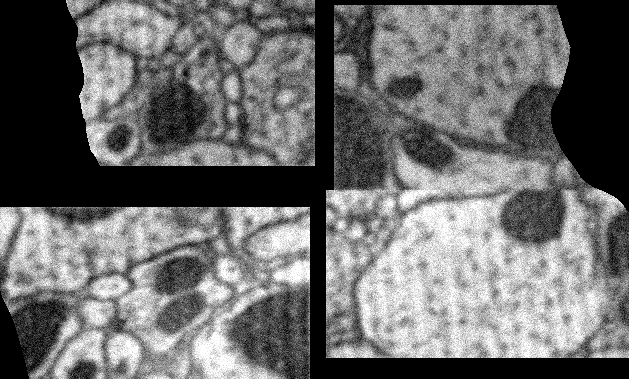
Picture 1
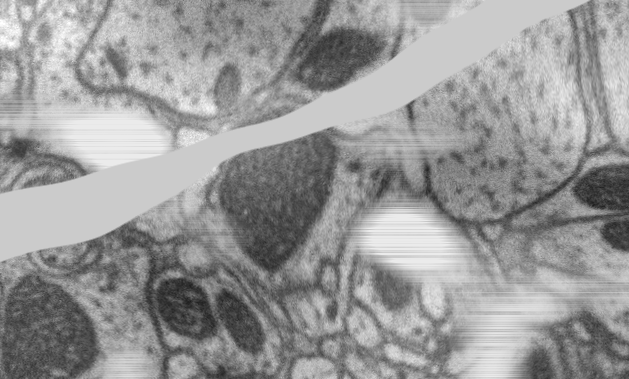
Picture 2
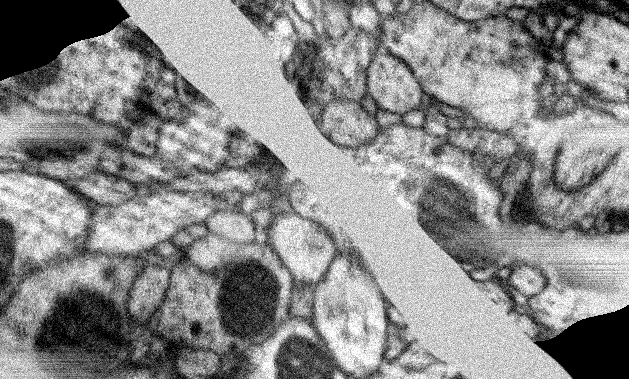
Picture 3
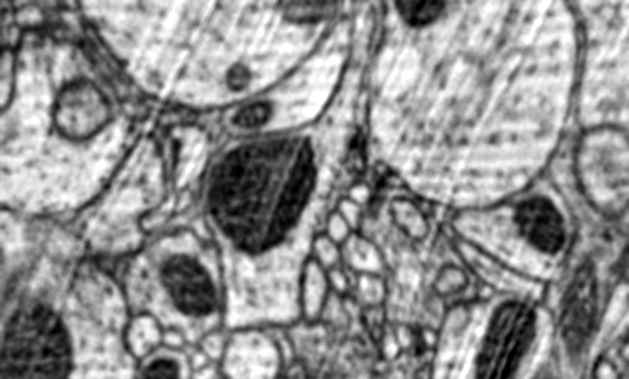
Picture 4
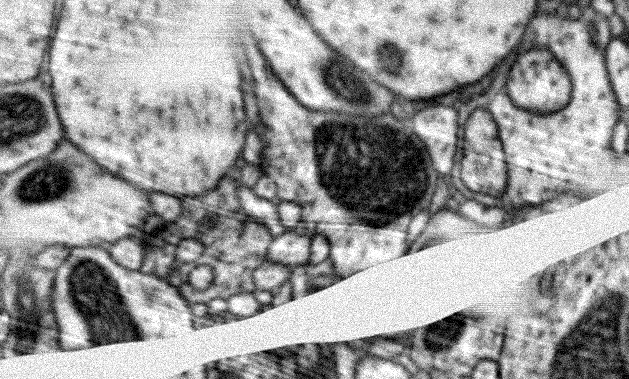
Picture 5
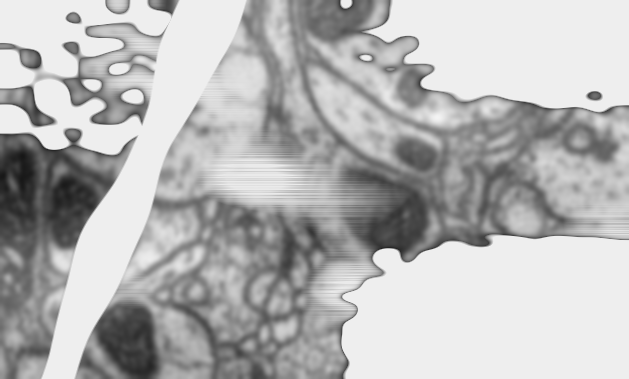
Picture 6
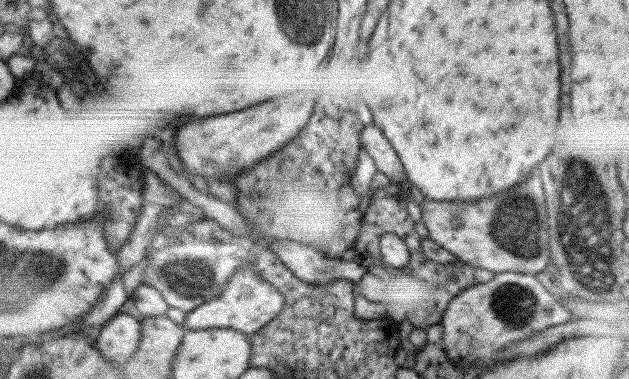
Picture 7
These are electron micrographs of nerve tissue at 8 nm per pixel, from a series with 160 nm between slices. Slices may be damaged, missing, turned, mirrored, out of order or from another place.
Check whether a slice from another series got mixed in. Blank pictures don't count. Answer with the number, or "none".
3

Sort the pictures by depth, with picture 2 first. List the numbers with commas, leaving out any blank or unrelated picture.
2, 1, 5, 4, 6, 7

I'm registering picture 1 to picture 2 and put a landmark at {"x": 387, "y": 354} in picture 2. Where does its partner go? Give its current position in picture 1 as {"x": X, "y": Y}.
{"x": 230, "y": 66}

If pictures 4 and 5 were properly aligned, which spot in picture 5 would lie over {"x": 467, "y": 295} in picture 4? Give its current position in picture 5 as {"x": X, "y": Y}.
{"x": 155, "y": 270}

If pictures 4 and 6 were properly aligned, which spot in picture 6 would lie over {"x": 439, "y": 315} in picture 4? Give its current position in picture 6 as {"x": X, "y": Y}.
{"x": 211, "y": 324}

